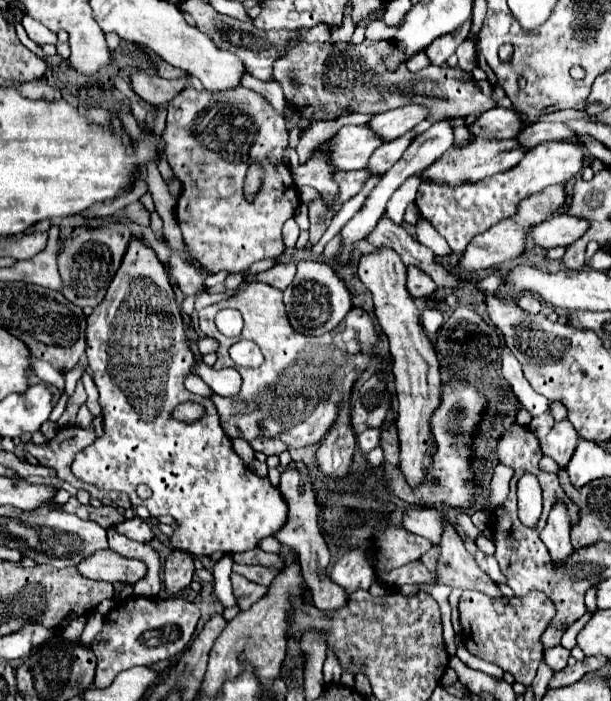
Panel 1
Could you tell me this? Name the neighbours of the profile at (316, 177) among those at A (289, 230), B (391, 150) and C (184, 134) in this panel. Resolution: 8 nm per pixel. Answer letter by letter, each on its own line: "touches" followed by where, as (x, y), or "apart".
A: apart
B: apart
C: touches (293, 179)

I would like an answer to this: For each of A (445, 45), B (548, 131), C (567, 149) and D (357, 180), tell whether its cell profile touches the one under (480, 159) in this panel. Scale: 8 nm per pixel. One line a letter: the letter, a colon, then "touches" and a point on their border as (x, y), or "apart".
A: apart
B: touches (519, 144)
C: touches (478, 179)
D: apart

